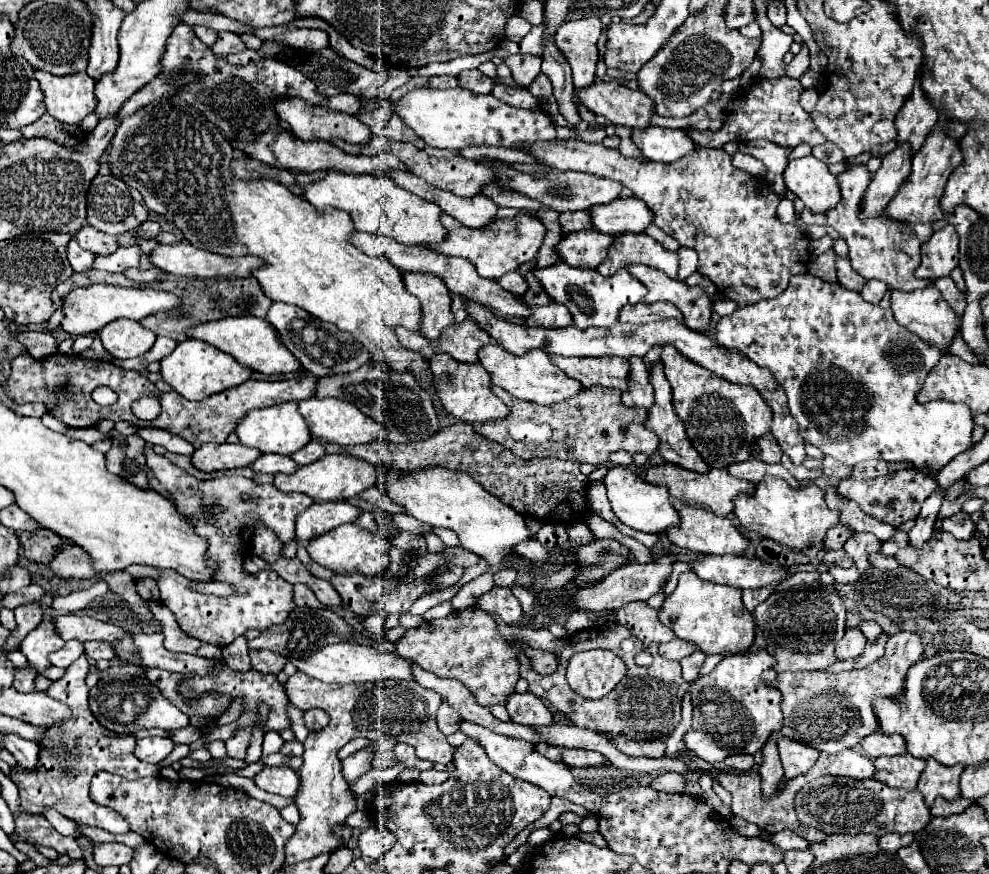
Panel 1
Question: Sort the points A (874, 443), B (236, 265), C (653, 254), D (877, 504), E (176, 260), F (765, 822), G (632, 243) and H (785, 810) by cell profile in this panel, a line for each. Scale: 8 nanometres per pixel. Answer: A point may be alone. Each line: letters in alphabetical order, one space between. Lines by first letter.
A
B E
C G
D
F H

